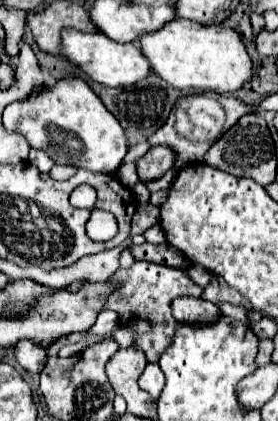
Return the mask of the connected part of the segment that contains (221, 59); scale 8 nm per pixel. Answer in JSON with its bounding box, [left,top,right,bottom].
[137,19,253,93]

